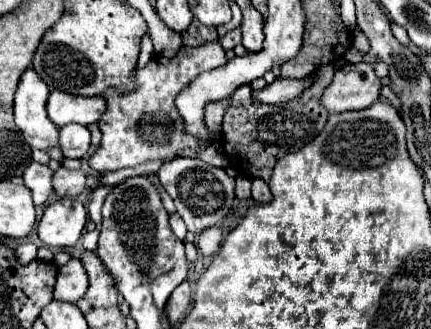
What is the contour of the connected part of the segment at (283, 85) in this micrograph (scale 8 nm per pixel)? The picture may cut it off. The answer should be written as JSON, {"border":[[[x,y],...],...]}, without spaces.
{"border":[[[309,76],[305,80],[303,78],[301,80],[277,78],[273,84],[265,86],[265,90],[257,92],[253,96],[253,100],[265,102],[265,104],[283,104],[283,102],[297,98],[297,94],[303,94],[303,90],[307,90],[311,84],[313,84],[313,76]]]}

